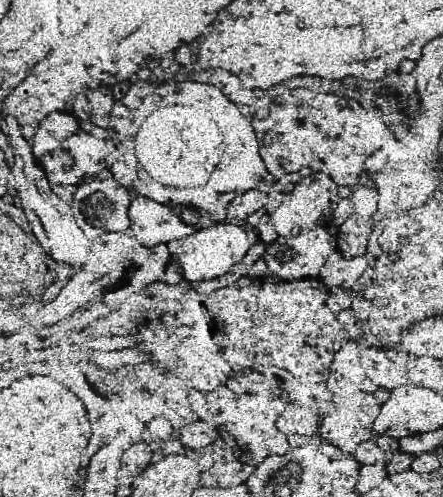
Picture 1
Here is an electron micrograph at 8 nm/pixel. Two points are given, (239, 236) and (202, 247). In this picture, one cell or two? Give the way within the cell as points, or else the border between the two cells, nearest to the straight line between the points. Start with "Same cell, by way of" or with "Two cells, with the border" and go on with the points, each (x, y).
Same cell, by way of (218, 240)

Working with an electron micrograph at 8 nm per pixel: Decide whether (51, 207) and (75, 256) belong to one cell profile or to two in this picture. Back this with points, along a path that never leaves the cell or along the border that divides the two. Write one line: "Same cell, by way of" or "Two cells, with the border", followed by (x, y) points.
Same cell, by way of (60, 232)

